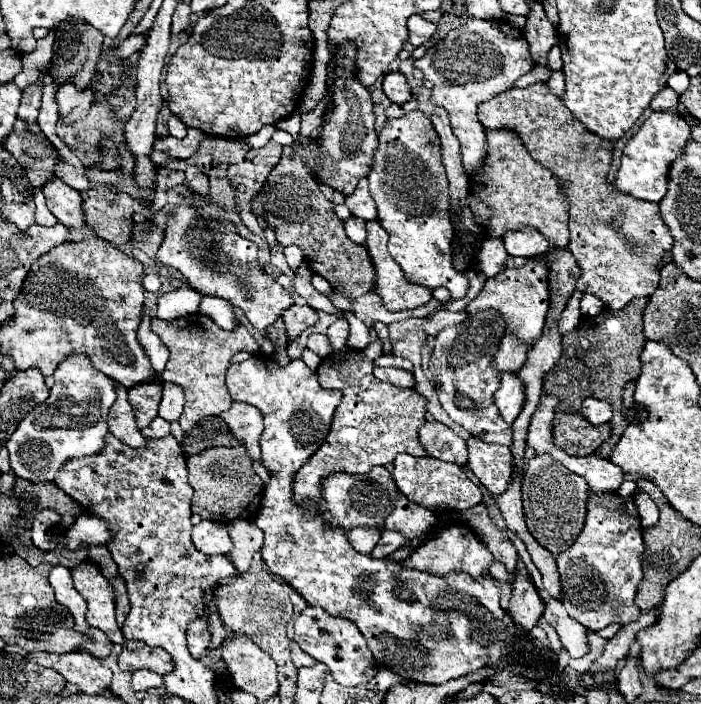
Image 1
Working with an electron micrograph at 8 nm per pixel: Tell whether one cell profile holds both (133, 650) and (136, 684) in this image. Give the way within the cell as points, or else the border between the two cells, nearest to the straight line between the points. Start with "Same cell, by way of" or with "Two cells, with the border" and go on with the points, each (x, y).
Two cells, with the border (133, 673), (139, 670), (144, 670), (151, 671), (152, 673), (157, 673), (158, 675), (163, 676)

